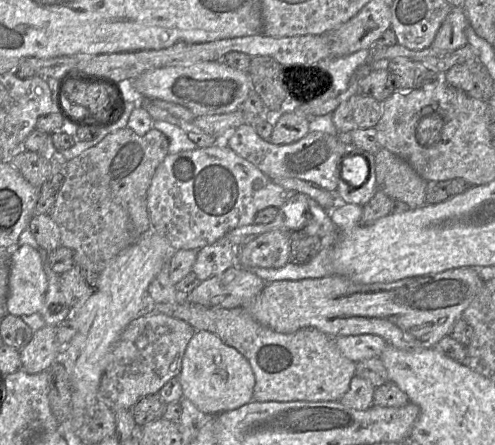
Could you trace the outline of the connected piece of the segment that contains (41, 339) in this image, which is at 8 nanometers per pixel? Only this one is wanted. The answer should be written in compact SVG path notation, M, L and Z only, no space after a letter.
M44 325L33 332L30 342L20 350L21 369L37 374L50 369L62 350L56 336L56 326Z

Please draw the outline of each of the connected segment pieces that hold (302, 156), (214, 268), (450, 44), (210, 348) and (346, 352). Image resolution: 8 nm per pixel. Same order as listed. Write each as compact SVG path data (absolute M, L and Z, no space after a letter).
M243 124L228 137L227 145L270 179L296 178L310 182L336 195L336 165L340 149L345 145L339 141L337 136L320 131L309 131L307 135L294 143L276 145L262 139L253 125Z
M224 237L212 245L201 248L198 250L192 272L203 281L235 267L238 261L236 247Z
M452 8L430 47L447 52L464 47L468 44L465 35L467 25L468 21L462 8Z
M195 330L184 353L179 379L183 395L205 414L235 410L253 400L255 375L249 361L206 330Z
M374 334L337 336L333 340L343 355L354 363L379 357L387 345L383 338Z

